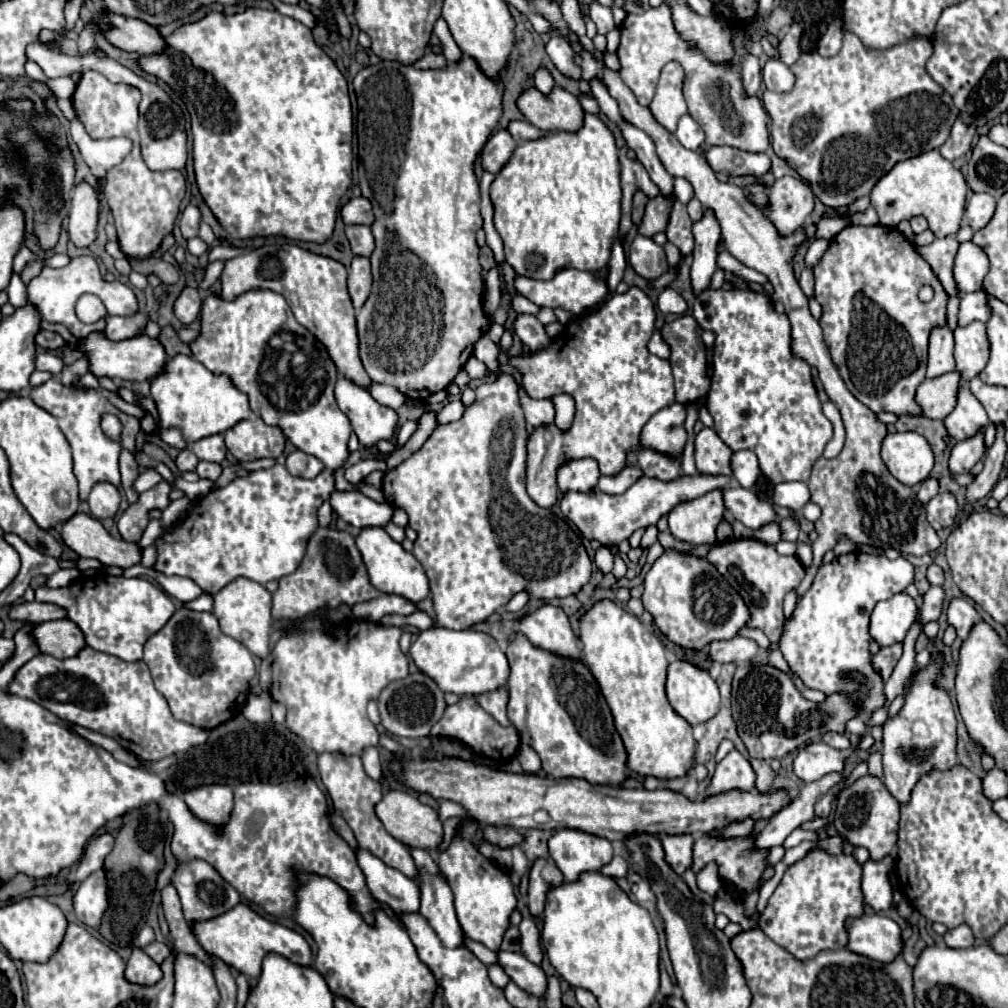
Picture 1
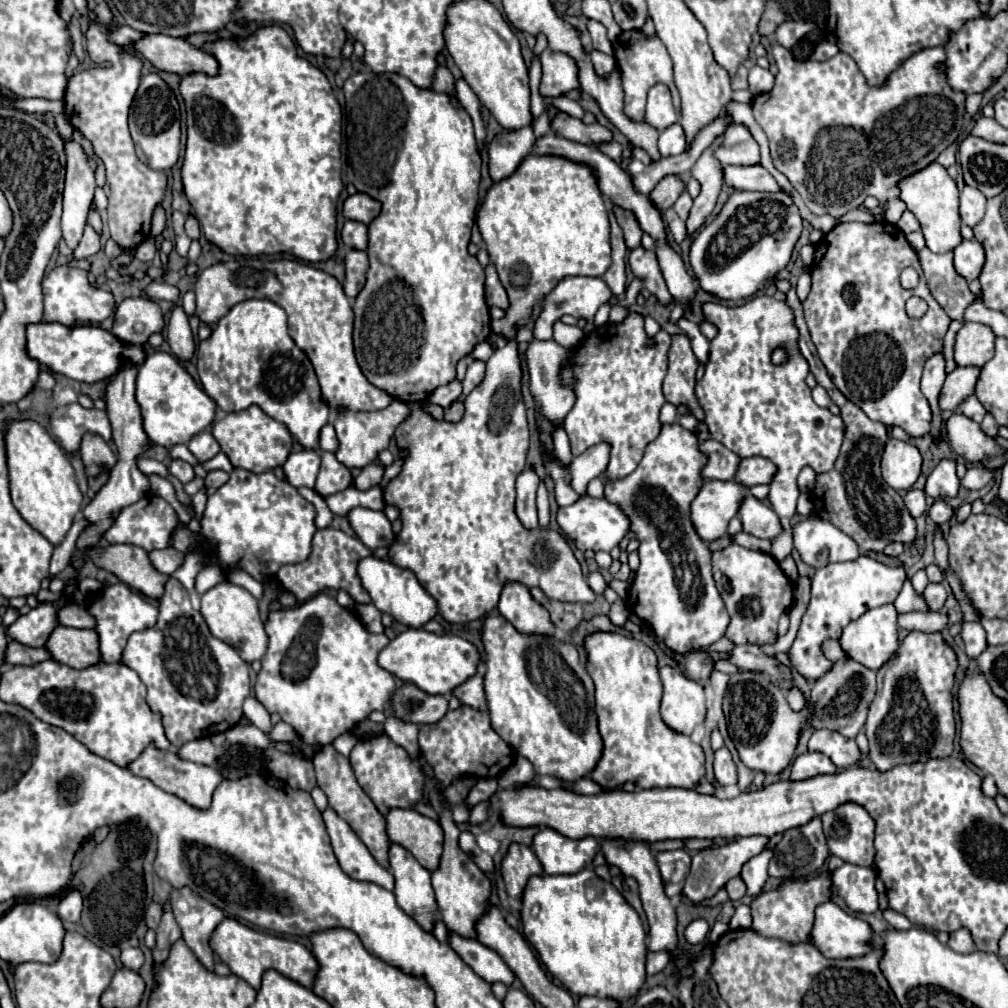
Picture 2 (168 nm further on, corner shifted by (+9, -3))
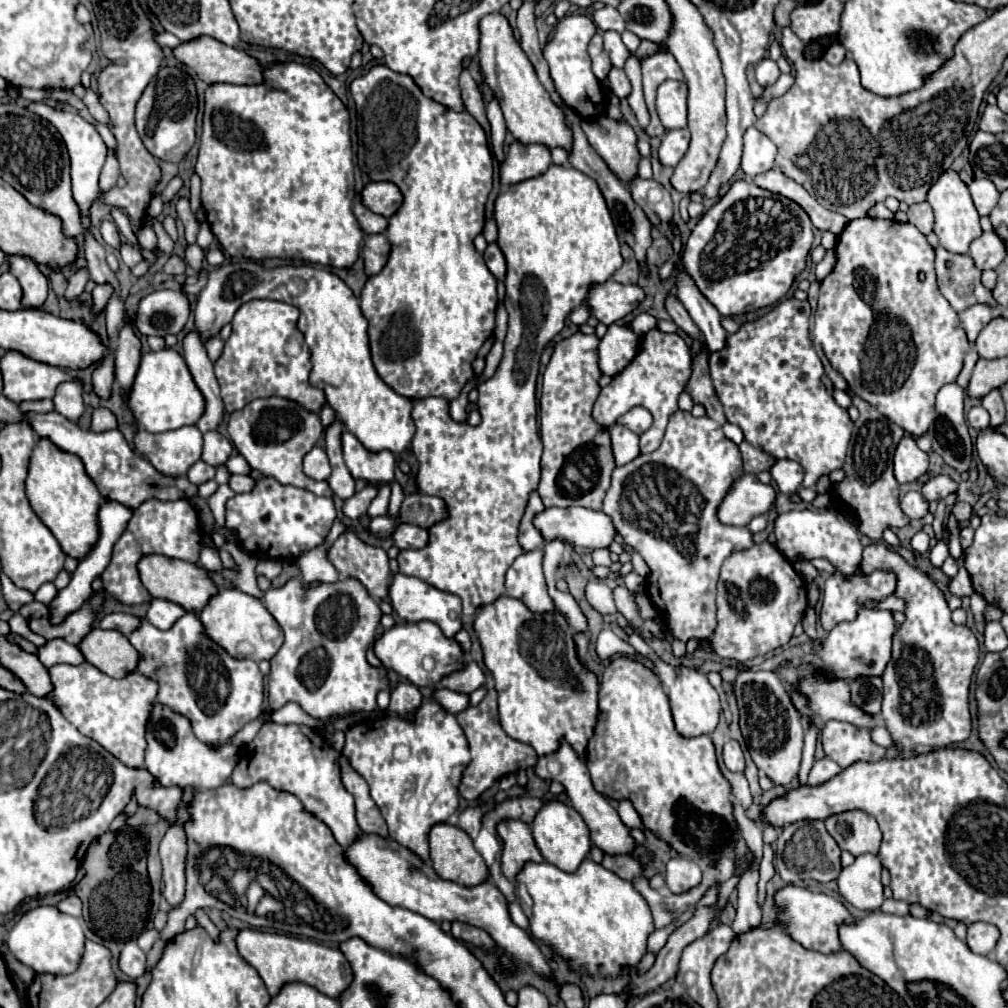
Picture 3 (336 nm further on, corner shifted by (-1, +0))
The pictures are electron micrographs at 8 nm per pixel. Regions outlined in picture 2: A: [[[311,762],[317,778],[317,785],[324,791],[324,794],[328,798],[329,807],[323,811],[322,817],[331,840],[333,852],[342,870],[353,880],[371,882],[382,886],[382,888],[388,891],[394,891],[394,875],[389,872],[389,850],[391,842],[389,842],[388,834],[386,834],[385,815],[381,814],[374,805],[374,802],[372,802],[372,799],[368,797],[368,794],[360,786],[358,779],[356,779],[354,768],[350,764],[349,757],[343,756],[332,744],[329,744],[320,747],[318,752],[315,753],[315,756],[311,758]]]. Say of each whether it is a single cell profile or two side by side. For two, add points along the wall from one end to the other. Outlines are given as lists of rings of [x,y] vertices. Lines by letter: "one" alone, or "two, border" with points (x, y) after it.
A: two, border (328, 807), (347, 824), (365, 845), (367, 851), (381, 865), (388, 869)

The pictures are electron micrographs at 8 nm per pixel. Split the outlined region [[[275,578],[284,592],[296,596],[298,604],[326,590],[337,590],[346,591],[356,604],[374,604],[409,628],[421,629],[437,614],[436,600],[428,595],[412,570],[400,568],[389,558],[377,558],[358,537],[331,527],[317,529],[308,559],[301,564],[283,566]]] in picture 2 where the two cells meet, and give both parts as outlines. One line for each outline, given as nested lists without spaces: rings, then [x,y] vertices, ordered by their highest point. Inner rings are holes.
[[[331,527],[317,529],[312,537],[308,559],[301,564],[283,566],[278,570],[275,578],[284,592],[296,596],[298,604],[306,602],[326,590],[346,591],[356,604],[371,604],[370,594],[362,587],[360,577],[357,574],[357,562],[371,554],[372,551],[364,546],[355,535],[348,536],[342,530],[334,530]]]
[[[373,554],[364,557],[357,562],[357,574],[362,587],[370,594],[371,604],[381,612],[392,615],[395,621],[406,627],[421,629],[437,614],[436,600],[428,595],[414,572],[400,568],[389,558],[380,559]]]

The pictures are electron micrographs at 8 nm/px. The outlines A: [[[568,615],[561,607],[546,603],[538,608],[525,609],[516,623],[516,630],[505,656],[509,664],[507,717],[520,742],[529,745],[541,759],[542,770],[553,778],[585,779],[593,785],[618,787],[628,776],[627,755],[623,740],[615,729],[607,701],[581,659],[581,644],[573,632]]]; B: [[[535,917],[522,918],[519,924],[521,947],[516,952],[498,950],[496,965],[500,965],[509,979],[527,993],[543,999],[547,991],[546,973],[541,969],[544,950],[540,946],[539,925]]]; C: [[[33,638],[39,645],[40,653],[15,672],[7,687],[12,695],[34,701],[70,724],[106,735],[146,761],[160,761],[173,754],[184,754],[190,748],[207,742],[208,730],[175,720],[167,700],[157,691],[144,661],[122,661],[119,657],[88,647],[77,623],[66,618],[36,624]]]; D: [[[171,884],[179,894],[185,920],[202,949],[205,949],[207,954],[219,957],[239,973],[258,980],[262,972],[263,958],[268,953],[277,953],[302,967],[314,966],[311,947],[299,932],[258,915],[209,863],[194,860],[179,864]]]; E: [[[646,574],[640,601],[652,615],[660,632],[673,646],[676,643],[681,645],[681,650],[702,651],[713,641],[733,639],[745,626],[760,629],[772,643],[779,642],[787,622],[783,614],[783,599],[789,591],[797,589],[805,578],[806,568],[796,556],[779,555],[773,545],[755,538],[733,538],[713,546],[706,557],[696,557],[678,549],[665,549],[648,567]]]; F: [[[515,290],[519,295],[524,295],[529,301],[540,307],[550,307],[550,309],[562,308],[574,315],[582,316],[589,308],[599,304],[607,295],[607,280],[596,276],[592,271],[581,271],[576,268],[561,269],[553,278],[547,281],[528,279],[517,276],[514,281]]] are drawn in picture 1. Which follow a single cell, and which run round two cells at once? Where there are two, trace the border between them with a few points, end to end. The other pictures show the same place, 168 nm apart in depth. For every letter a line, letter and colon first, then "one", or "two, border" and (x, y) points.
A: two, border (517, 631), (524, 634), (536, 646), (560, 656), (580, 659)
B: two, border (517, 950), (532, 962), (540, 965)
C: two, border (86, 646), (75, 656), (61, 659), (42, 651), (40, 652)
D: two, border (242, 901), (217, 916), (201, 920), (191, 927)
E: two, border (706, 557), (744, 602), (749, 614), (746, 625)
F: one

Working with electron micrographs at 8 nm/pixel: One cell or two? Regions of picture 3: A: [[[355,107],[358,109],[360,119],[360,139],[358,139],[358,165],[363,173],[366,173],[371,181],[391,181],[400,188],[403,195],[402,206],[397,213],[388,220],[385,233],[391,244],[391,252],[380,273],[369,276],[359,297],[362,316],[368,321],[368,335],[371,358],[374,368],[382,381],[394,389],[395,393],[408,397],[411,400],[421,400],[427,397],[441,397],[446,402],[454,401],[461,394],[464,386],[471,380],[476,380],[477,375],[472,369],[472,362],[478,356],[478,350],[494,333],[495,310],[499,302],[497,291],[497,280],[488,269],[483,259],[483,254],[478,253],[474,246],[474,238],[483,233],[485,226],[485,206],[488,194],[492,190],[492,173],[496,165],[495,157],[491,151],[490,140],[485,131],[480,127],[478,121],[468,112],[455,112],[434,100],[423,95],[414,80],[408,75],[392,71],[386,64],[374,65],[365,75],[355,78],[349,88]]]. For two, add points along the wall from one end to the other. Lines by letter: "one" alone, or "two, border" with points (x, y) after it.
A: one

